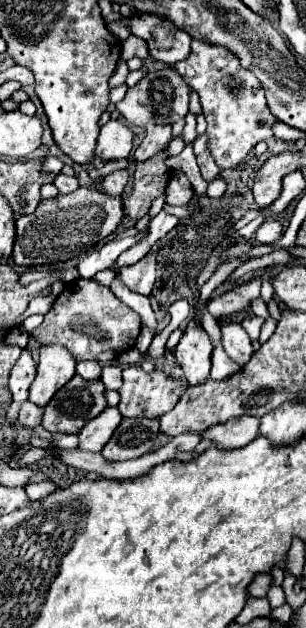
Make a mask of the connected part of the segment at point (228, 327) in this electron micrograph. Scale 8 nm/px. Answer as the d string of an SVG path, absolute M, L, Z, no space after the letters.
M220 320L220 332L222 332L222 346L226 354L238 364L244 366L252 356L252 344L246 334L246 330L232 320Z

